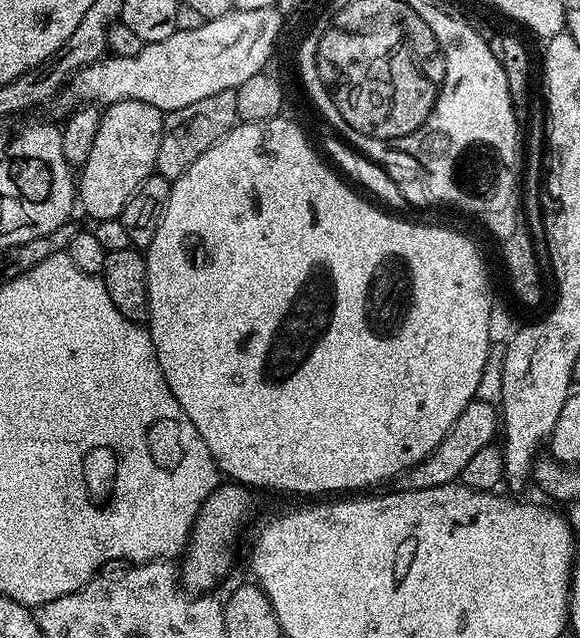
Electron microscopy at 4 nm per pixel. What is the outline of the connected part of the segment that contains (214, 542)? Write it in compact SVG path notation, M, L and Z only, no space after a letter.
M221 483L201 504L193 528L189 534L185 553L185 562L179 565L179 580L193 595L205 595L221 581L221 576L229 569L233 553L229 548L237 541L241 528L245 525L245 516L253 509L254 494L246 486L236 483Z

